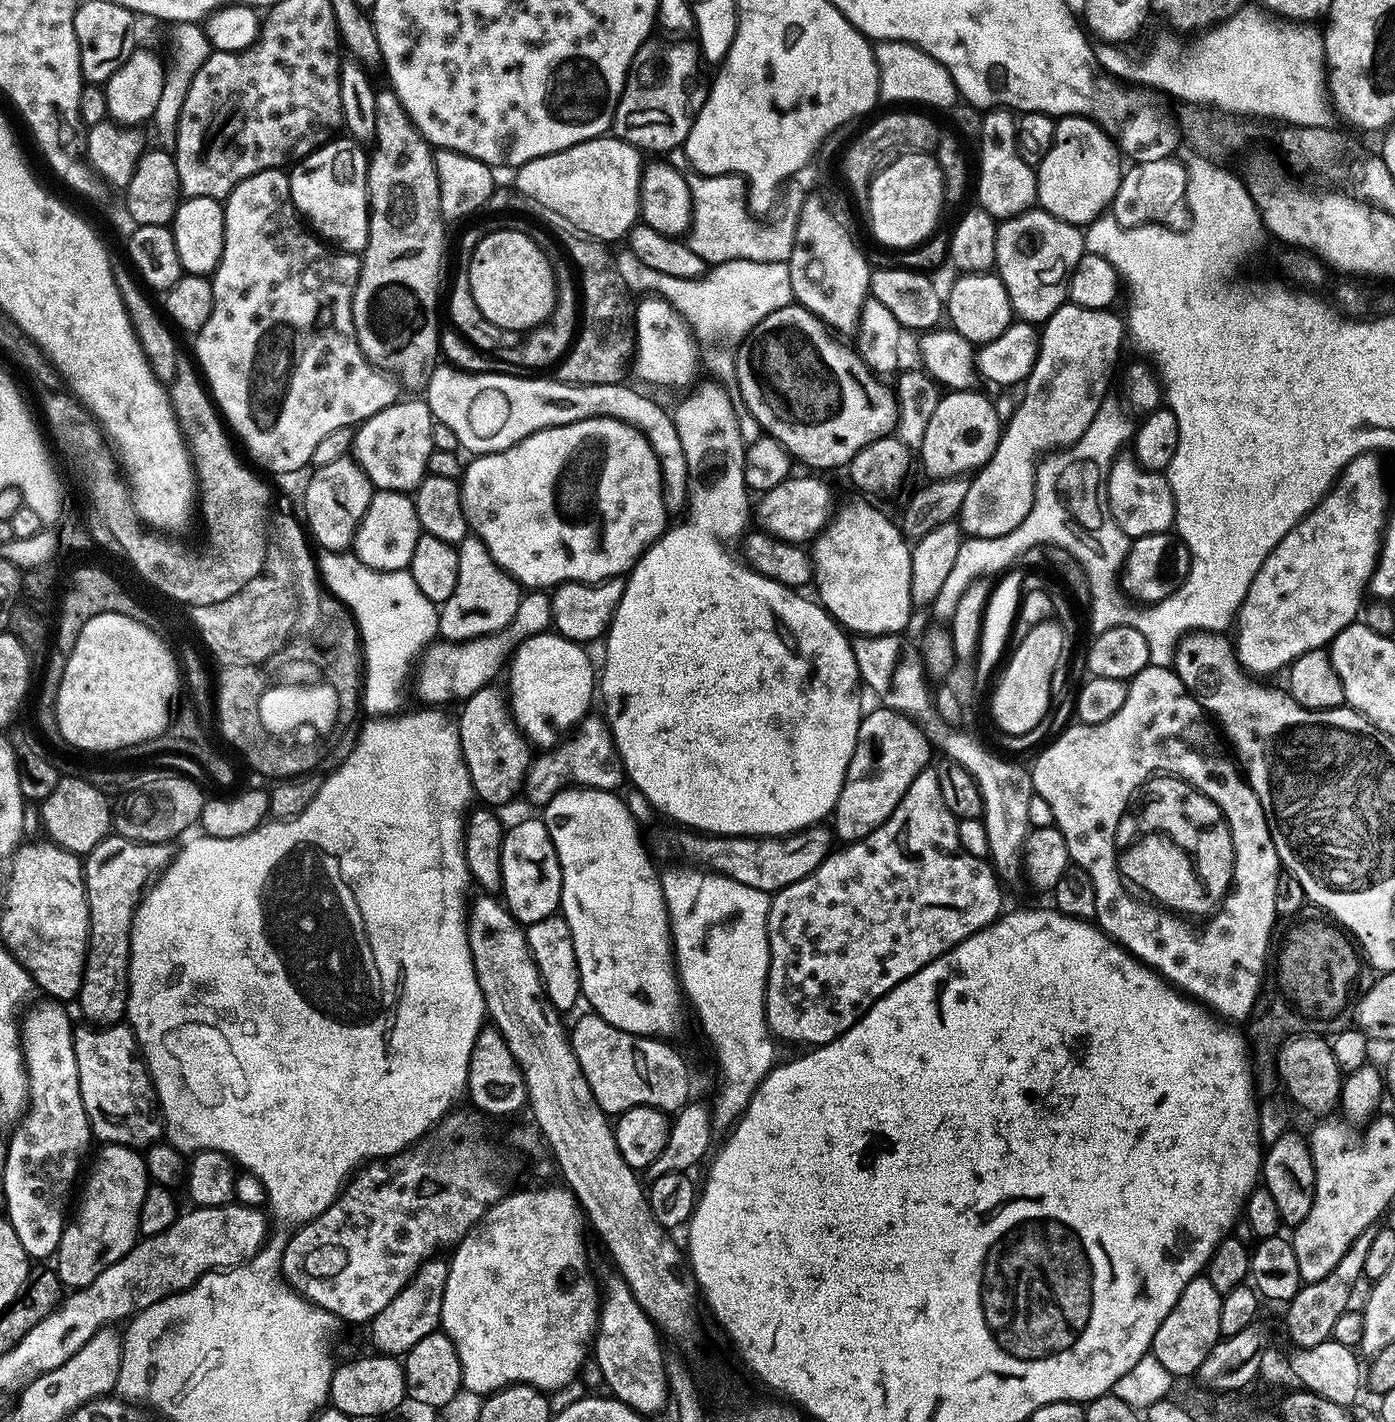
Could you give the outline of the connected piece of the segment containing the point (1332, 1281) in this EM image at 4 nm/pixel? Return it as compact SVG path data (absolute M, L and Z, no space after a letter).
M1377 1223L1371 1224L1355 1239L1350 1250L1342 1256L1338 1265L1324 1279L1318 1282L1301 1285L1298 1294L1287 1303L1286 1310L1286 1332L1299 1349L1314 1347L1329 1339L1334 1324L1344 1311L1349 1309L1350 1294L1352 1286L1361 1281L1365 1268L1367 1251L1370 1250L1379 1232Z

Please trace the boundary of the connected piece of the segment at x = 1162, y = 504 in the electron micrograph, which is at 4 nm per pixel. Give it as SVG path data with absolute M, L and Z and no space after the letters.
M1121 455L1113 462L1108 479L1108 505L1110 514L1114 514L1114 522L1118 522L1129 538L1168 532L1176 523L1176 507L1167 475L1147 472L1127 455Z

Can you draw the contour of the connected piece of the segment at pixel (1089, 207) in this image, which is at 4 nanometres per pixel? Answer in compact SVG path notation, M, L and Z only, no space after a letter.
M1062 116L1056 120L1054 146L1036 168L1039 207L1067 224L1087 226L1109 211L1122 177L1122 153L1115 140L1086 116Z

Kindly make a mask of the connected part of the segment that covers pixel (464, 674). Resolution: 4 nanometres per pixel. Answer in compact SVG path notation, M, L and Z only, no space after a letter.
M530 590L521 597L514 620L502 630L472 640L433 643L425 651L420 664L423 698L428 704L468 699L493 681L491 679L497 674L500 665L503 662L505 665L518 645L530 636L547 631L552 625L551 595L544 590Z

